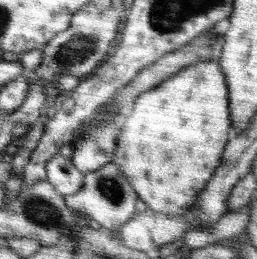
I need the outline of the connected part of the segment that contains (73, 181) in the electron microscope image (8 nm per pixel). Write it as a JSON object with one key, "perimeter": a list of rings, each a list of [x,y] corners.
{"perimeter":[[[53,155],[45,164],[47,180],[60,196],[76,194],[83,185],[84,175],[72,163],[72,160],[61,156]]]}

